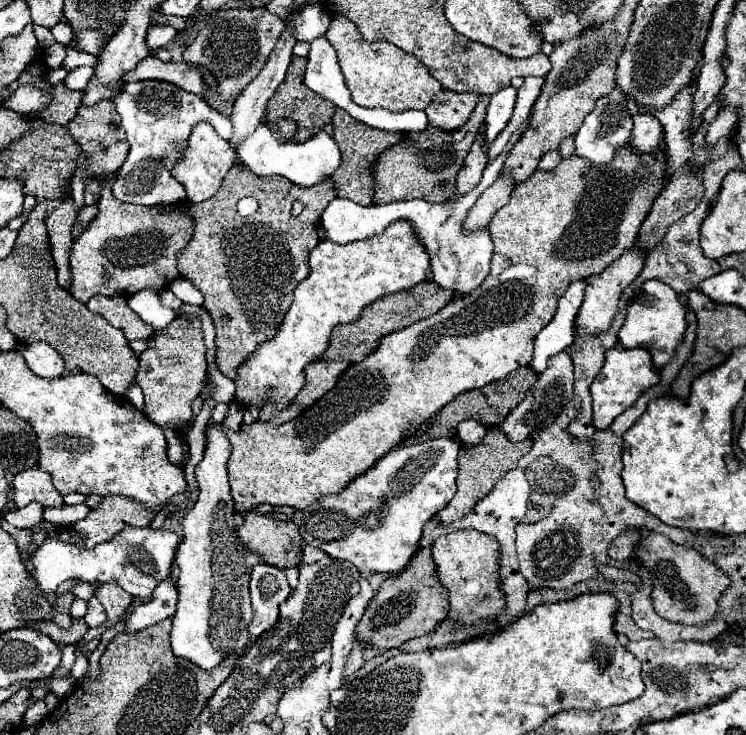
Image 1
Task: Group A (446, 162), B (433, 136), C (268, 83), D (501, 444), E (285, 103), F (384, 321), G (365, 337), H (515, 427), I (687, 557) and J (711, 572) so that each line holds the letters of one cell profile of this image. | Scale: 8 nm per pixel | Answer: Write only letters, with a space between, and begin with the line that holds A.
A B
C
D
E
F G
H
I J

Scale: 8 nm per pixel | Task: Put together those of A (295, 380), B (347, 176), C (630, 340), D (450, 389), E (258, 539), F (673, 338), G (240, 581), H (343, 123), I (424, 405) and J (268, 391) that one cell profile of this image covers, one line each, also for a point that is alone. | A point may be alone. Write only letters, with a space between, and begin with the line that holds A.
A J
B H
C F
D I
E
G

